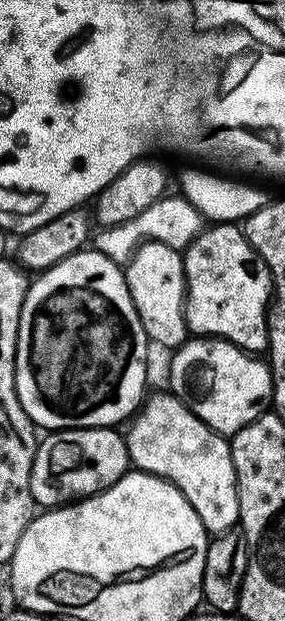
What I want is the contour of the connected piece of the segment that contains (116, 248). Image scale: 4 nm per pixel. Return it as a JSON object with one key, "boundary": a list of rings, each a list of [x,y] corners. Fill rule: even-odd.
{"boundary":[[[166,195],[153,203],[138,216],[112,227],[101,228],[92,237],[93,250],[100,252],[113,263],[125,265],[134,256],[134,250],[142,242],[156,242],[170,248],[185,250],[187,244],[199,234],[204,225],[202,216],[183,196]]]}

